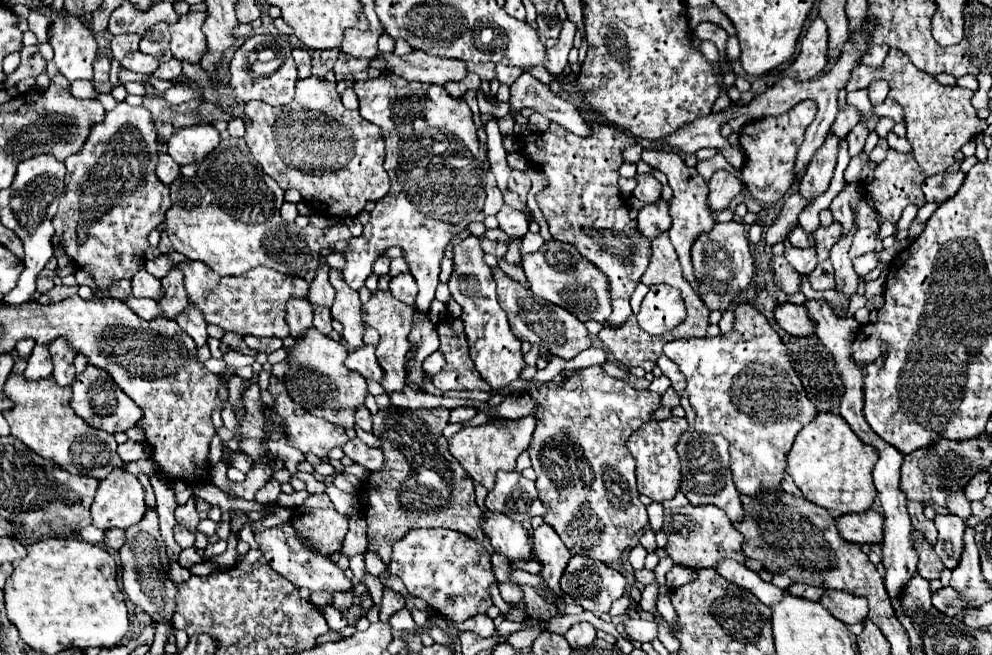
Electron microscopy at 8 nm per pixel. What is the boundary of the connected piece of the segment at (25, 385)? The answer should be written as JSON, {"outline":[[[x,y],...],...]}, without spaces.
{"outline":[[[10,374],[4,390],[16,404],[12,412],[4,414],[12,428],[12,436],[32,448],[36,454],[56,460],[56,464],[72,474],[86,474],[98,480],[106,478],[114,468],[124,468],[124,462],[116,452],[118,444],[114,436],[104,430],[92,428],[70,408],[70,386],[58,386],[52,376],[30,382],[24,378],[24,374]]]}

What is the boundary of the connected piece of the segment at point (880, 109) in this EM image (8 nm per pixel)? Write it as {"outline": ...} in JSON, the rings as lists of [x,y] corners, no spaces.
{"outline":[[[890,98],[884,100],[882,104],[874,106],[872,110],[874,110],[876,116],[890,116],[890,118],[894,118],[896,122],[902,122],[902,120],[904,120],[904,112],[900,110],[900,104],[896,104],[896,102],[890,100]]]}

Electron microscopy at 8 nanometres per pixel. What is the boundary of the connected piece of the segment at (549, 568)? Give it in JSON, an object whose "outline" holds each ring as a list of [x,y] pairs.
{"outline":[[[542,524],[540,528],[534,530],[532,546],[534,546],[532,558],[542,564],[540,576],[546,586],[546,590],[536,588],[536,592],[544,600],[556,604],[558,600],[566,598],[566,594],[560,588],[560,578],[562,578],[562,572],[564,572],[568,560],[572,558],[572,552],[564,546],[560,536],[548,524]]]}

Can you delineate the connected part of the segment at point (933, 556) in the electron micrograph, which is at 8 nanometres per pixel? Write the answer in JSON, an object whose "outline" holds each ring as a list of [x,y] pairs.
{"outline":[[[912,526],[912,544],[914,544],[914,550],[918,552],[920,556],[920,562],[918,562],[918,574],[932,582],[932,580],[938,580],[940,578],[940,572],[944,570],[944,564],[942,560],[938,558],[938,554],[934,552],[934,546],[922,536],[922,532],[918,532],[914,526]]]}

